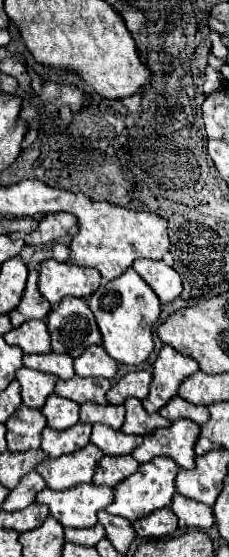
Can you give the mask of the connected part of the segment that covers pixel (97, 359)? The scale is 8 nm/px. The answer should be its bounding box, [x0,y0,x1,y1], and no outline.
[74,346,116,378]

